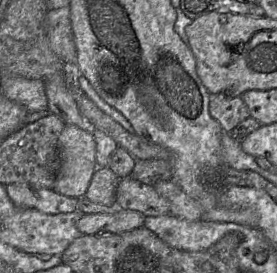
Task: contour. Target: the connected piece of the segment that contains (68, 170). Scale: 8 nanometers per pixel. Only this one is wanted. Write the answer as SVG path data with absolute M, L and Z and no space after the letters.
M65 124L58 139L58 148L61 164L54 191L69 197L83 197L97 168L92 127L82 129Z

